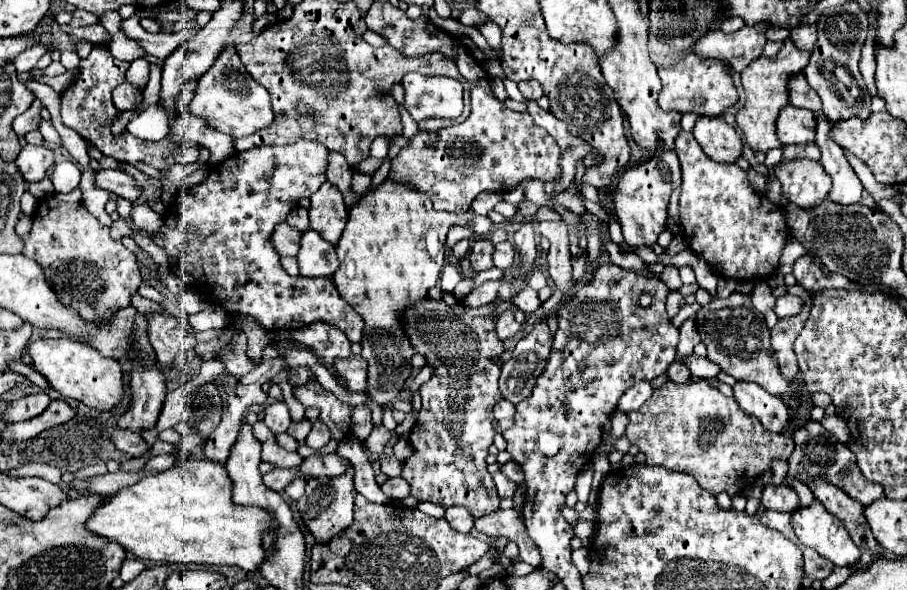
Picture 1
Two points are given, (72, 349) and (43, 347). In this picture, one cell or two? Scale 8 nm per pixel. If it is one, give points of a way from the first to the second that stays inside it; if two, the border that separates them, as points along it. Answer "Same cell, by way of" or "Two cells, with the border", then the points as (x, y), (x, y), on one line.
Same cell, by way of (57, 355)

